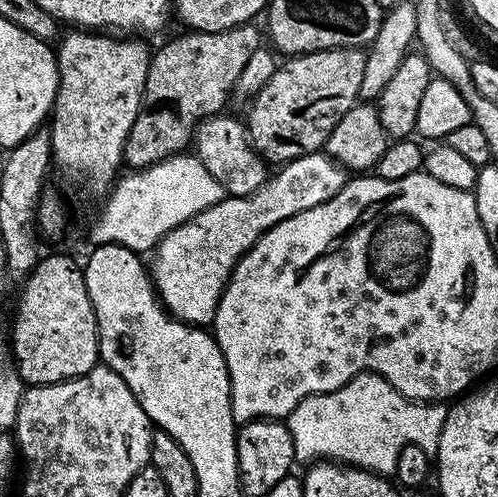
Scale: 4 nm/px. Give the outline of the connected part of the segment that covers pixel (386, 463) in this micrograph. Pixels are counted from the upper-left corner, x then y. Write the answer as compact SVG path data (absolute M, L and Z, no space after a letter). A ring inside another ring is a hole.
M362 372L334 392L304 398L284 423L292 434L294 458L299 465L332 460L390 478L404 446L415 444L420 450L437 453L446 414L441 403L410 400L384 377Z

